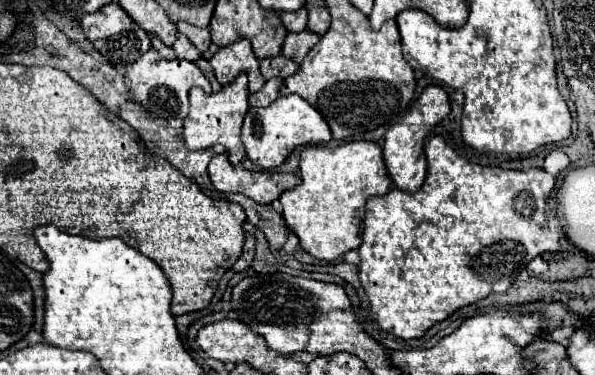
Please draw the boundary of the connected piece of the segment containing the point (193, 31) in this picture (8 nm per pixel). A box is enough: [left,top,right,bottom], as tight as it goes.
[177,21,211,53]

